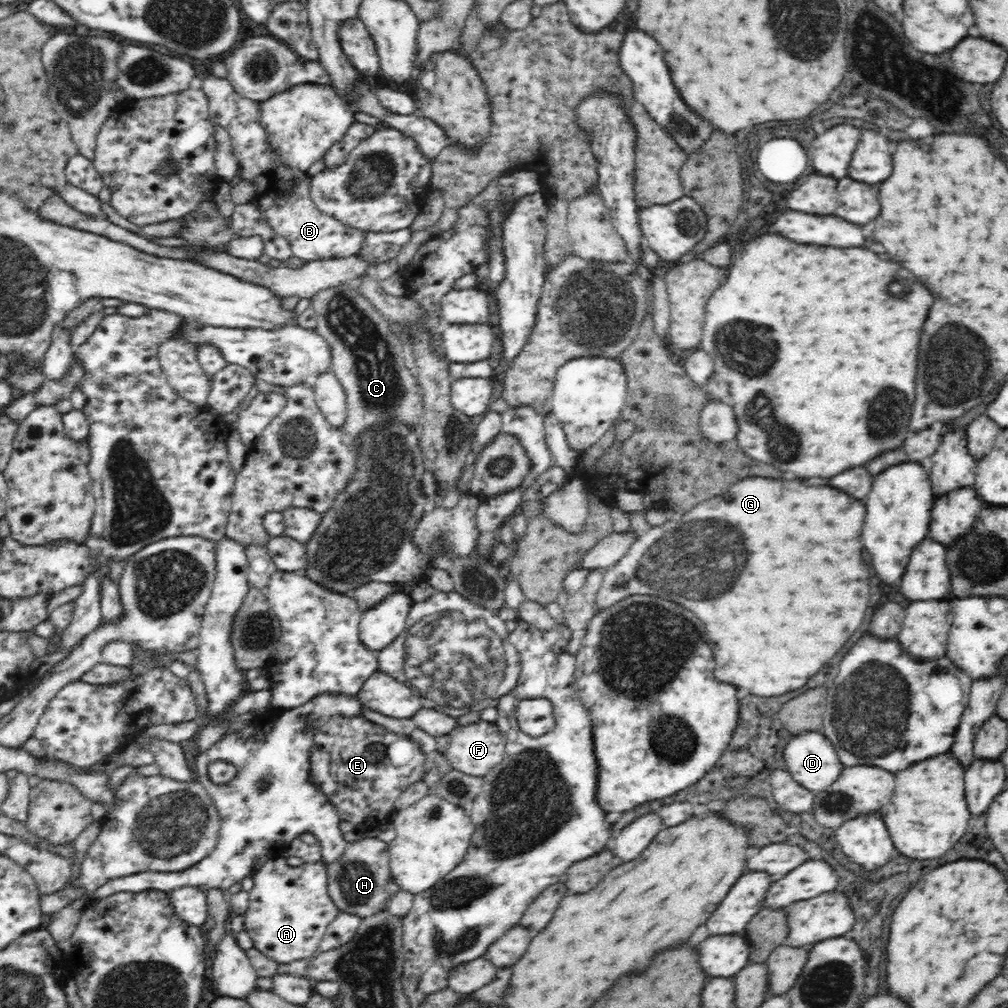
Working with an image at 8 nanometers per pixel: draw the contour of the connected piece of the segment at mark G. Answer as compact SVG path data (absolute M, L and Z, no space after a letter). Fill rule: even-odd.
M748 478L748 480L738 481L729 488L728 494L702 501L694 505L683 516L676 515L675 518L666 520L666 523L660 527L651 526L645 520L643 512L628 512L635 539L628 552L612 568L603 572L602 584L596 592L596 608L597 610L608 608L632 595L664 596L666 600L678 602L678 604L686 606L688 610L692 610L704 622L708 636L710 636L708 642L710 642L710 646L714 650L714 658L716 658L714 674L718 680L734 684L738 688L742 686L756 696L782 696L790 690L802 688L830 658L836 656L836 652L846 644L846 640L858 630L858 626L864 620L868 600L870 600L870 588L868 588L870 572L862 560L862 544L860 544L864 514L866 514L866 510L862 506L862 502L854 500L852 496L848 496L836 488L804 486L794 480L790 482L790 480L768 480L768 478Z

